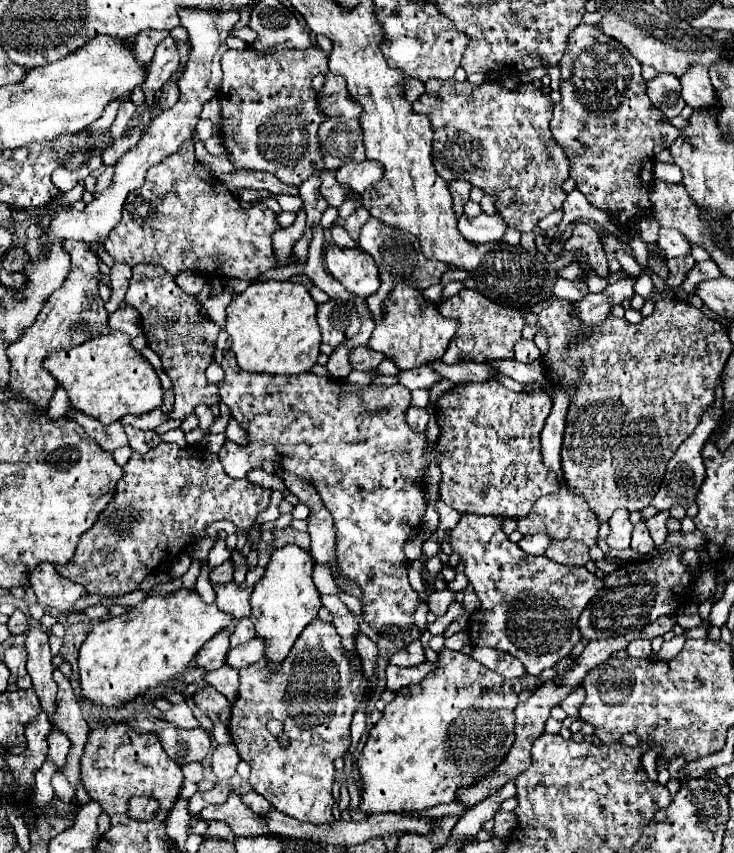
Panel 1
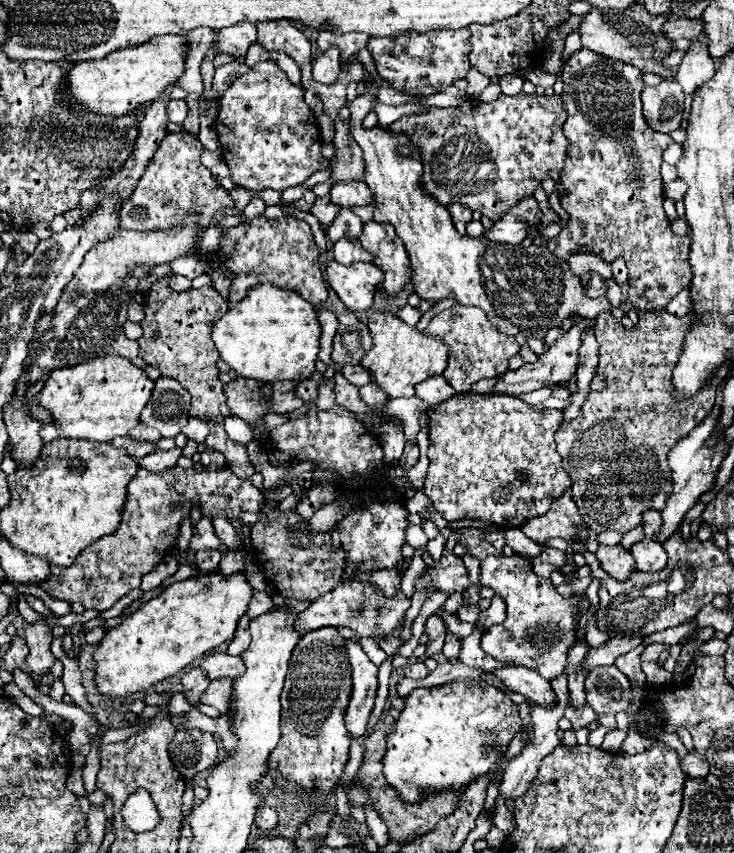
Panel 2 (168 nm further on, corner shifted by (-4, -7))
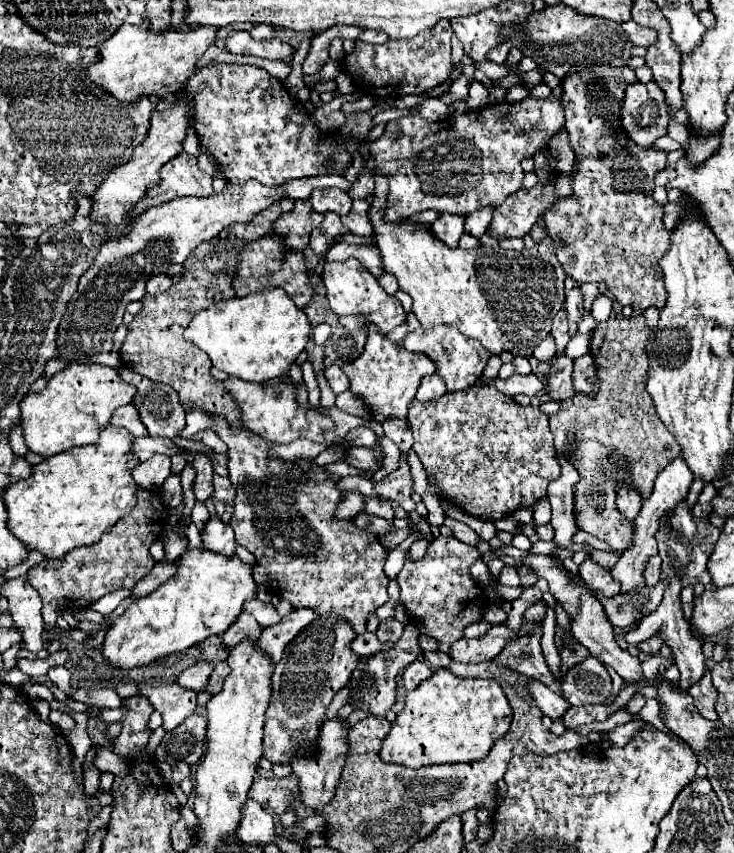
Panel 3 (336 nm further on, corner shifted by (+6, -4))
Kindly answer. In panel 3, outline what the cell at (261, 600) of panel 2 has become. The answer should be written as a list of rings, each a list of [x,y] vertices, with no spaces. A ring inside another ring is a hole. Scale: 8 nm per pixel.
[[[249,600],[245,604],[245,612],[249,612],[251,616],[255,616],[255,620],[261,624],[261,628],[267,628],[267,626],[273,626],[281,620],[281,616],[277,614],[277,610],[273,608],[273,604],[265,604],[261,600]]]

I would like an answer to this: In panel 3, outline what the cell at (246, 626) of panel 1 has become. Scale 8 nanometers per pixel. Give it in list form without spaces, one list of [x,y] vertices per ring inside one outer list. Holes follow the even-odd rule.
[[[243,612],[229,626],[229,630],[223,634],[223,646],[225,648],[235,648],[243,640],[253,640],[255,642],[255,640],[259,640],[259,636],[261,636],[261,626],[257,624],[257,620],[253,620],[253,616]]]

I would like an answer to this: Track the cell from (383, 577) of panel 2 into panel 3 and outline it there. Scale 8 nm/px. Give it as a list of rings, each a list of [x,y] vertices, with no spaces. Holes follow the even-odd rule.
[[[201,408],[187,410],[187,426],[181,432],[183,440],[195,436],[201,428],[211,428],[225,444],[229,452],[229,480],[237,490],[235,496],[235,514],[231,518],[231,528],[235,530],[235,538],[239,546],[245,546],[253,556],[257,556],[257,564],[267,568],[271,592],[279,598],[291,602],[293,608],[311,608],[319,616],[337,614],[347,618],[357,634],[365,632],[367,614],[377,610],[389,600],[387,584],[389,578],[383,572],[387,550],[381,546],[379,536],[371,534],[355,526],[353,520],[337,520],[335,510],[343,500],[343,490],[337,488],[339,476],[331,476],[325,466],[313,462],[313,458],[297,458],[293,462],[285,462],[277,456],[271,456],[271,442],[249,432],[239,430],[233,432],[225,418],[213,416]],[[241,492],[261,492],[251,500],[249,512],[247,504],[241,504]]]

